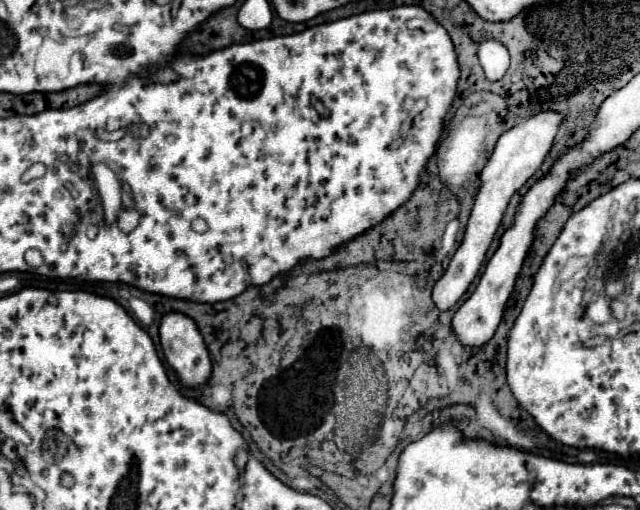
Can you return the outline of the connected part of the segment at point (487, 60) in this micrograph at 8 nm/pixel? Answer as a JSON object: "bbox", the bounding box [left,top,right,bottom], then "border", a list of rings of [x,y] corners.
{"bbox":[478,39,509,81],"border":[[[489,39],[481,43],[478,58],[487,81],[503,79],[509,69],[509,53],[497,40]]]}

